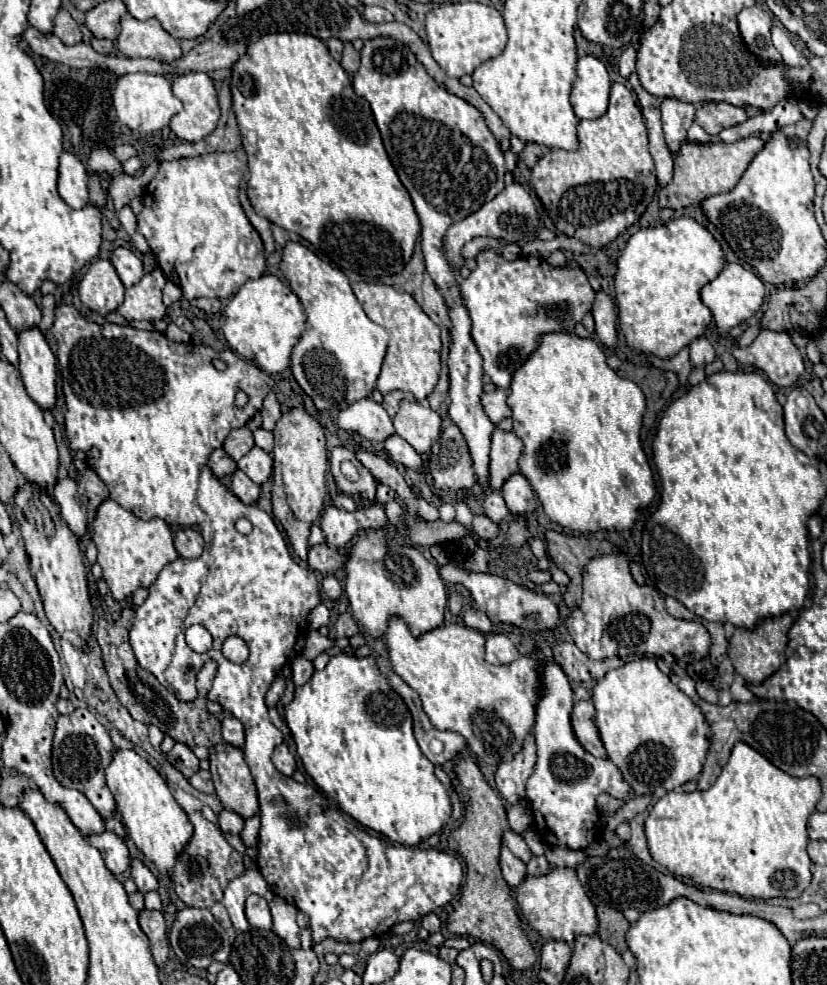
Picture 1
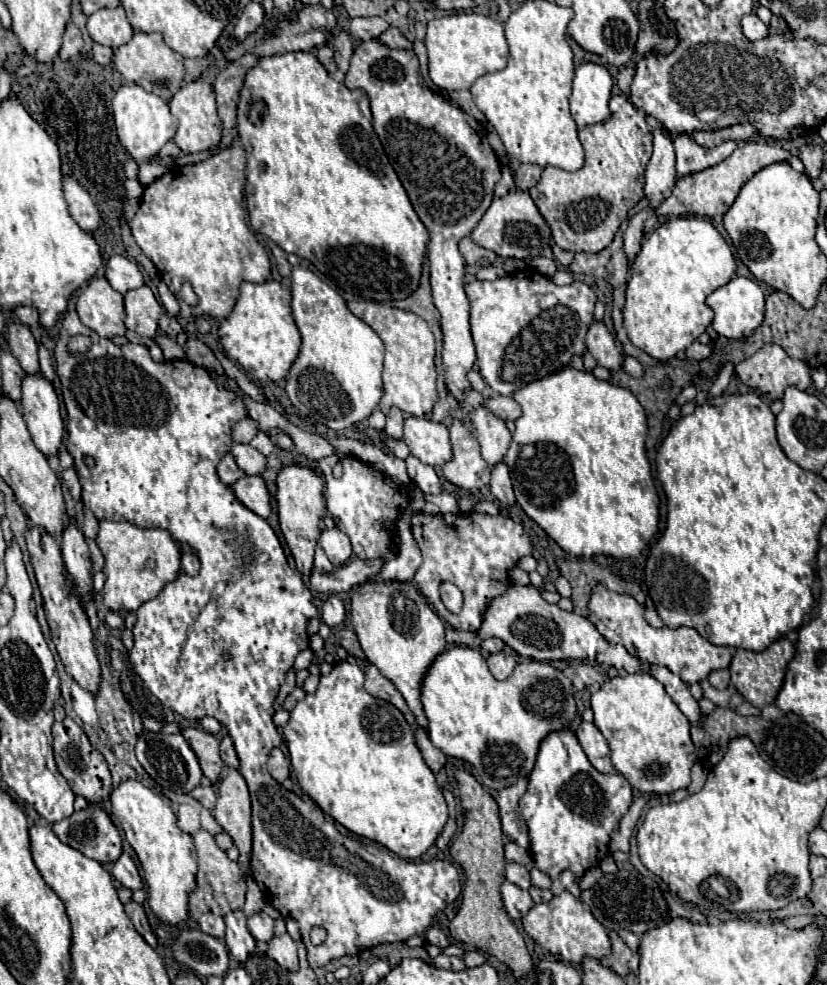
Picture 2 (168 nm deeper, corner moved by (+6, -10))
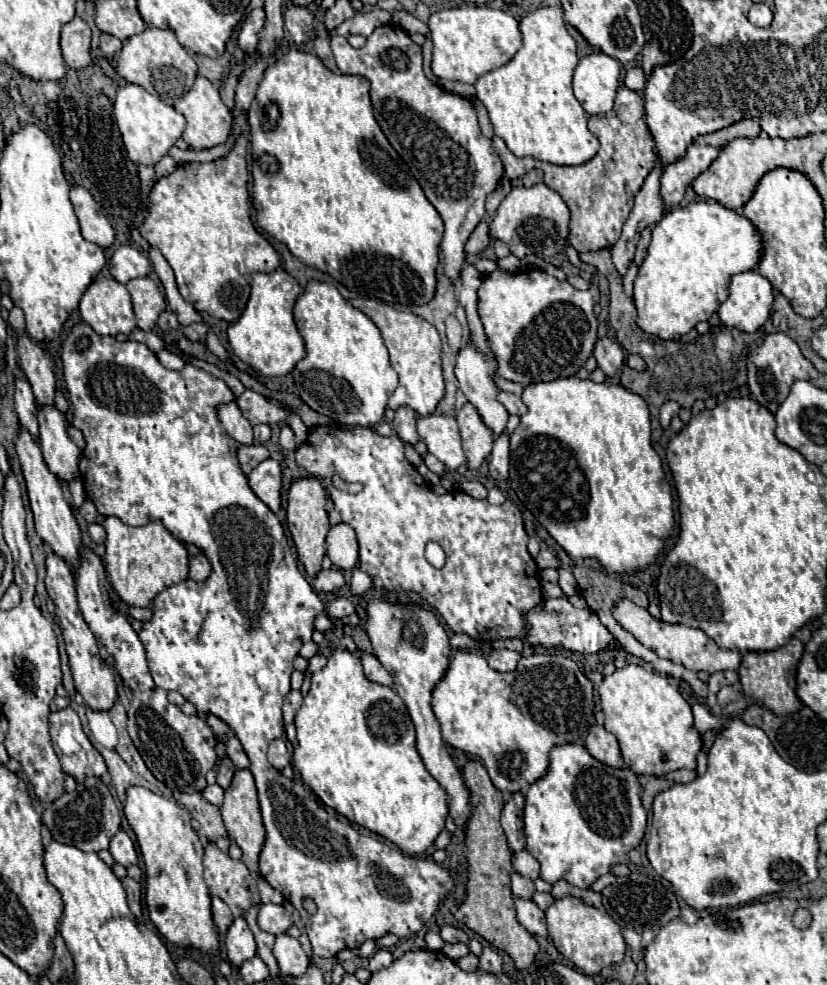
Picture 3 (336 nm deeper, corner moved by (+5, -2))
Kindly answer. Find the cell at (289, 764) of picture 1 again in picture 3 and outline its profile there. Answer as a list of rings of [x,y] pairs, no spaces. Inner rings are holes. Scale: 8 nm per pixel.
[[[282,738],[270,742],[270,748],[268,748],[268,760],[270,760],[270,764],[272,764],[276,770],[282,770],[284,766],[290,764],[292,756],[290,756],[290,752],[288,752],[288,748],[286,748],[286,742],[284,742]]]

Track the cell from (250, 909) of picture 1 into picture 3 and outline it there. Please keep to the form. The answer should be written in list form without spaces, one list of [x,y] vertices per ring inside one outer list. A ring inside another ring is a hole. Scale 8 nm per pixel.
[[[260,904],[258,910],[258,926],[274,936],[282,936],[292,926],[292,916],[278,904]]]

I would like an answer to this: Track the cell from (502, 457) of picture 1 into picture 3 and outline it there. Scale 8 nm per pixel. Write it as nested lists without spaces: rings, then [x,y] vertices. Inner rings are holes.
[[[470,338],[470,342],[464,348],[460,348],[458,358],[456,358],[456,366],[454,366],[454,376],[458,380],[458,388],[464,392],[464,396],[468,398],[468,402],[472,402],[478,408],[478,412],[480,412],[482,420],[486,422],[486,426],[494,432],[494,438],[498,438],[504,432],[506,420],[508,420],[506,408],[496,400],[496,396],[500,392],[500,388],[496,386],[496,382],[492,378],[496,374],[496,364],[498,364],[496,358],[492,354],[480,352],[476,348],[474,340]]]

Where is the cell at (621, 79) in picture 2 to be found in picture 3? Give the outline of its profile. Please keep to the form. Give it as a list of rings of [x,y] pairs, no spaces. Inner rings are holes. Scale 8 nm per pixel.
[[[632,66],[632,68],[628,68],[626,78],[624,78],[624,84],[626,84],[630,90],[636,90],[636,92],[642,90],[644,84],[646,84],[646,76],[644,76],[642,68],[640,68],[640,66]]]

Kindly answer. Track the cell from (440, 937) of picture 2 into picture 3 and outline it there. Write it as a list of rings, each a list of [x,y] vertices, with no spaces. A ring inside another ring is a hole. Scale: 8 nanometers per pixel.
[[[444,926],[440,930],[440,936],[444,942],[462,942],[462,944],[468,944],[470,942],[470,936],[460,930],[460,928],[454,928],[454,926]]]

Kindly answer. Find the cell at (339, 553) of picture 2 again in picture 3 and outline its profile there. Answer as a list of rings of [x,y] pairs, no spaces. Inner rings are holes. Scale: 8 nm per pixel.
[[[348,524],[332,526],[326,536],[326,544],[326,554],[334,566],[340,570],[354,570],[358,566],[358,540],[354,528]]]

